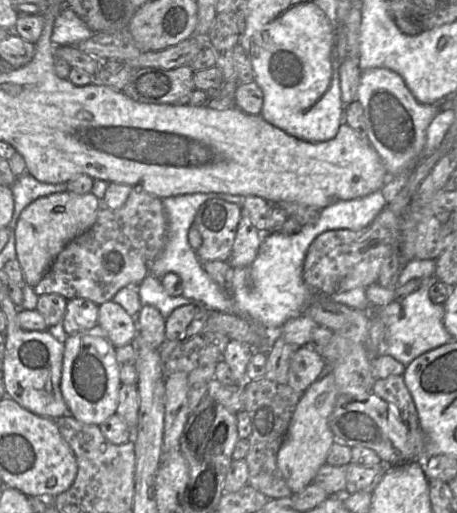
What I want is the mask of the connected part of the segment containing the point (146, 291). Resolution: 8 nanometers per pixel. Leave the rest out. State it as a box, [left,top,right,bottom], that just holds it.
[133,274,205,319]

